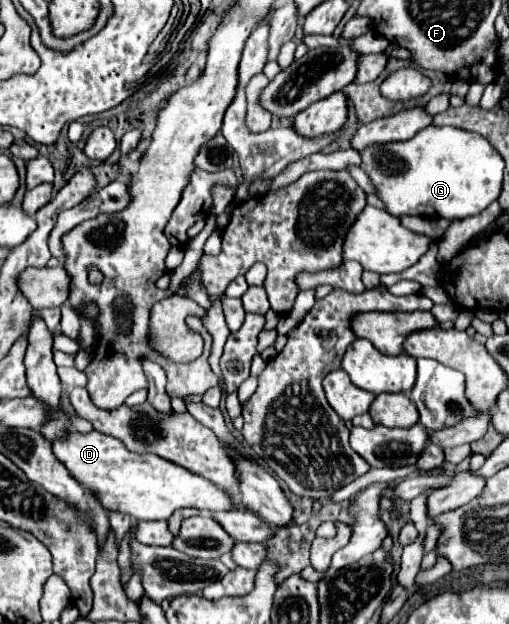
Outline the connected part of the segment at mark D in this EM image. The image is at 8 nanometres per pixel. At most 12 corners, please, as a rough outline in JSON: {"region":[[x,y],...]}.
{"region":[[97,430],[55,456],[105,510],[237,510],[207,478]]}

